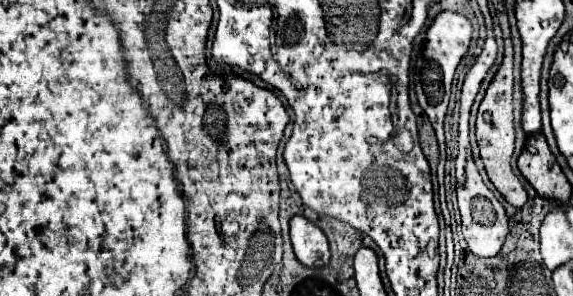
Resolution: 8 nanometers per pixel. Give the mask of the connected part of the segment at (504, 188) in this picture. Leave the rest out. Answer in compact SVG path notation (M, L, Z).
M503 20L499 22L501 30L503 30L503 40L505 40L505 54L503 54L503 62L497 70L497 74L493 76L485 98L479 106L477 112L477 142L479 142L479 150L481 150L481 160L485 164L487 176L493 182L493 186L503 194L503 198L515 206L521 208L527 202L527 192L523 188L523 184L519 182L519 178L513 174L511 170L511 154L513 154L513 142L515 142L515 130L513 130L513 46L511 46L511 38L509 38L509 22Z

